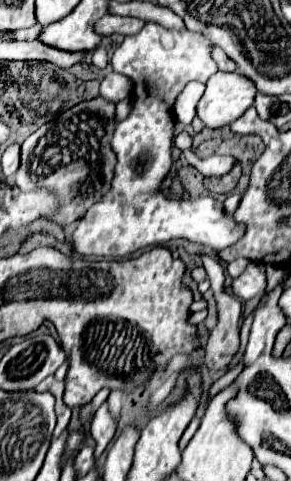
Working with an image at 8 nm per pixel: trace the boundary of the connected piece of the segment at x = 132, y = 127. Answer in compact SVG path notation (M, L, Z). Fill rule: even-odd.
M147 22L135 36L125 36L123 44L113 52L111 70L133 82L133 106L129 116L115 126L111 140L111 150L117 156L111 190L85 212L69 238L71 248L79 256L121 260L137 250L161 246L175 238L219 250L241 238L245 228L237 226L233 216L227 216L223 208L217 208L215 198L173 200L159 192L173 164L173 106L191 80L207 82L217 72L211 50L213 42L197 32L169 30L157 22Z

